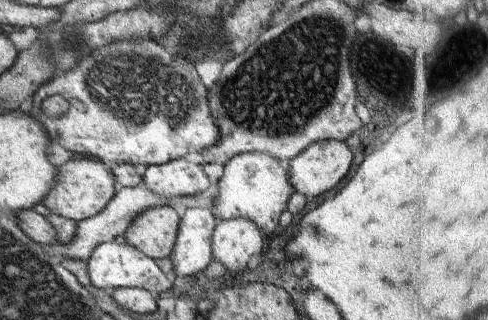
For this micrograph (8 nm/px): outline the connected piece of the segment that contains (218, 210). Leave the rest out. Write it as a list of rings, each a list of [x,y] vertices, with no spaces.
[[[260,152],[241,153],[229,159],[217,186],[213,214],[221,221],[239,217],[249,219],[255,223],[263,237],[277,228],[279,216],[287,209],[289,197],[296,191],[288,181],[286,164],[279,162],[270,154]]]

